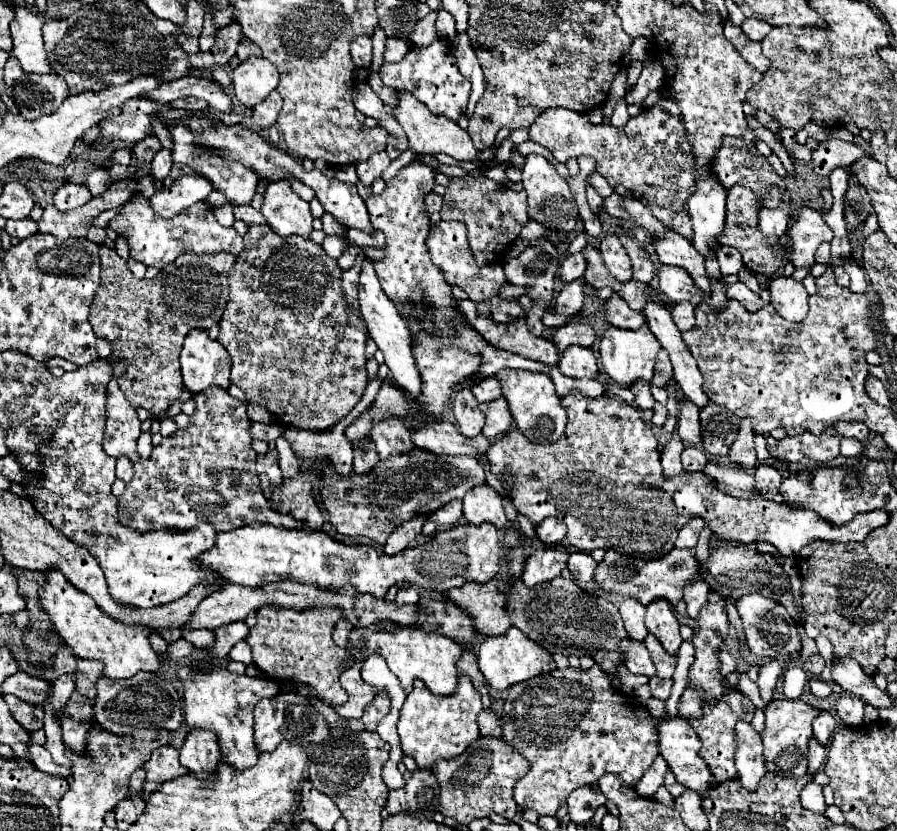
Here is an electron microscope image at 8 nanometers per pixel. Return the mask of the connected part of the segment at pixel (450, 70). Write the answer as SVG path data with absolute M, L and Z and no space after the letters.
M437 39L435 43L431 43L427 47L413 45L399 63L383 63L379 67L379 75L381 75L385 85L411 91L435 115L461 117L467 109L471 81L459 73L457 59L451 53L451 47L441 39Z

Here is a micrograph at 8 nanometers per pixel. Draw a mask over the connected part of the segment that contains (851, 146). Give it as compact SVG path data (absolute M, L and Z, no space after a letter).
M825 139L811 159L811 167L819 177L831 175L835 167L849 167L851 163L867 157L867 151L857 143L847 143L841 139Z

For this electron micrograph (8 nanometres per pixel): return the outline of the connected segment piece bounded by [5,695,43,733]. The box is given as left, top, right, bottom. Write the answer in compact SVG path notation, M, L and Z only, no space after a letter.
M7 695L5 703L9 705L9 709L11 709L13 717L17 719L17 723L23 729L27 729L29 733L43 727L43 707L31 705L31 703L15 697L15 695Z

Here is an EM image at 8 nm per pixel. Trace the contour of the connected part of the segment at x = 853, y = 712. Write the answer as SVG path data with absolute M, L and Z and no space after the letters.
M845 693L837 699L837 717L845 725L861 725L863 715L865 715L865 703L859 697L851 697Z

